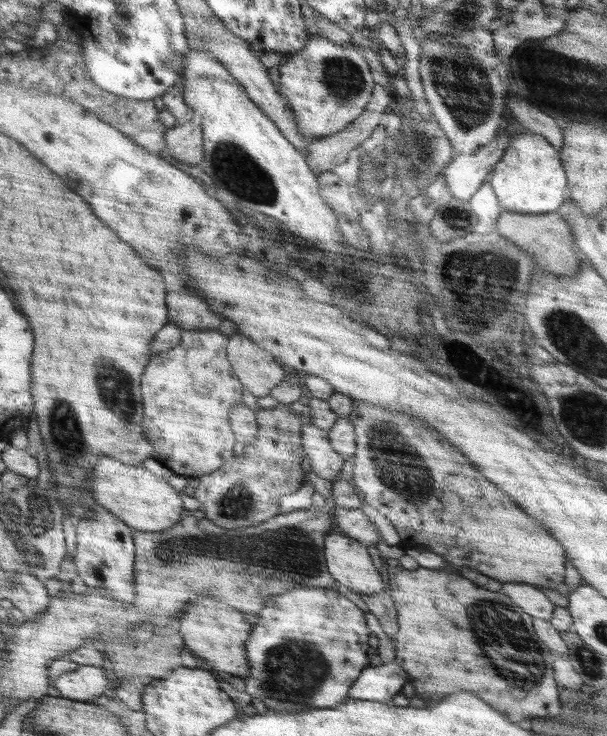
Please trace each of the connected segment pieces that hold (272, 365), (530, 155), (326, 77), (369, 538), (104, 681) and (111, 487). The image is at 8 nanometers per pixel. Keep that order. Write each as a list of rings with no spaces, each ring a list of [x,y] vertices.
[[[232,334],[226,347],[227,359],[238,380],[254,396],[269,394],[285,379],[288,369],[267,350],[257,347],[255,342],[244,335]]]
[[[530,130],[512,133],[509,140],[504,156],[488,177],[503,210],[520,214],[556,211],[568,198],[567,176],[559,152],[541,134]]]
[[[360,31],[344,46],[318,35],[310,36],[302,50],[278,66],[280,85],[277,91],[287,100],[302,136],[320,139],[342,132],[364,112],[377,84],[372,79],[367,60],[360,53],[363,46],[369,44]]]
[[[340,507],[332,512],[334,524],[345,535],[351,536],[366,545],[376,545],[380,534],[377,527],[370,522],[362,508],[344,510]]]
[[[88,664],[67,672],[54,680],[54,688],[62,697],[80,702],[92,701],[112,686],[114,676],[105,669]]]
[[[100,456],[90,474],[92,496],[96,505],[118,516],[128,527],[144,532],[162,532],[182,520],[184,510],[180,494],[168,484],[166,479],[154,475],[142,464],[126,466],[108,456]]]

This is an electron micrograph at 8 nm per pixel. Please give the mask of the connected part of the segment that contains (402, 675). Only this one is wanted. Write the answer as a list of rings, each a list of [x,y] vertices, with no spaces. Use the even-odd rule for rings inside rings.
[[[392,661],[378,666],[367,666],[350,687],[350,698],[388,702],[396,694],[401,694],[400,690],[406,680],[406,672]]]

